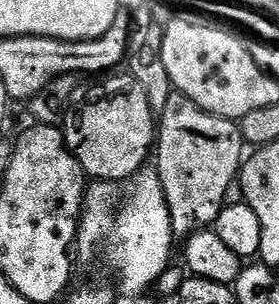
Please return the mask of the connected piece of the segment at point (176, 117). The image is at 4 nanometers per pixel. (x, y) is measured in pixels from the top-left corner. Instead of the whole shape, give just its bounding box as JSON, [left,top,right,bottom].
[155,91,243,239]

